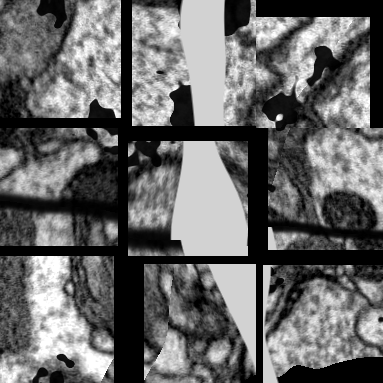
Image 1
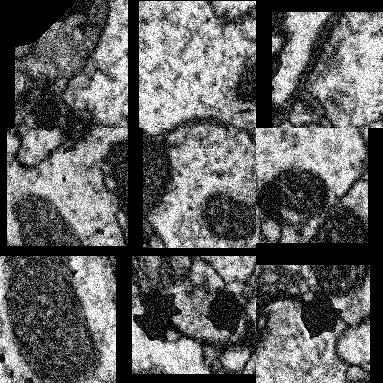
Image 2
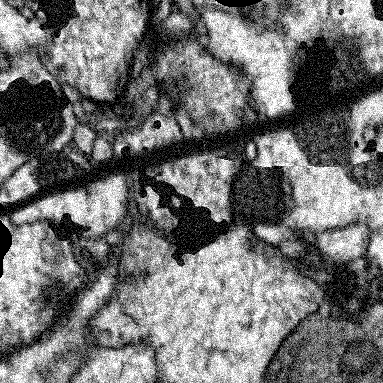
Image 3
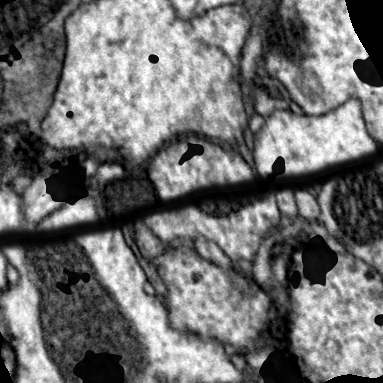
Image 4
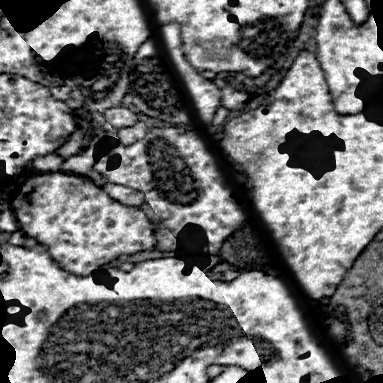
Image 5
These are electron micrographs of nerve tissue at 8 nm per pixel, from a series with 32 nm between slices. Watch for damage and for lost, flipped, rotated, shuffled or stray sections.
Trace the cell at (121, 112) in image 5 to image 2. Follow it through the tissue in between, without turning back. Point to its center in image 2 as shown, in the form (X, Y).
(289, 238)

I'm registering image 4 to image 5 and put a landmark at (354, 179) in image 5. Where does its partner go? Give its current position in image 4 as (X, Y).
(121, 42)

